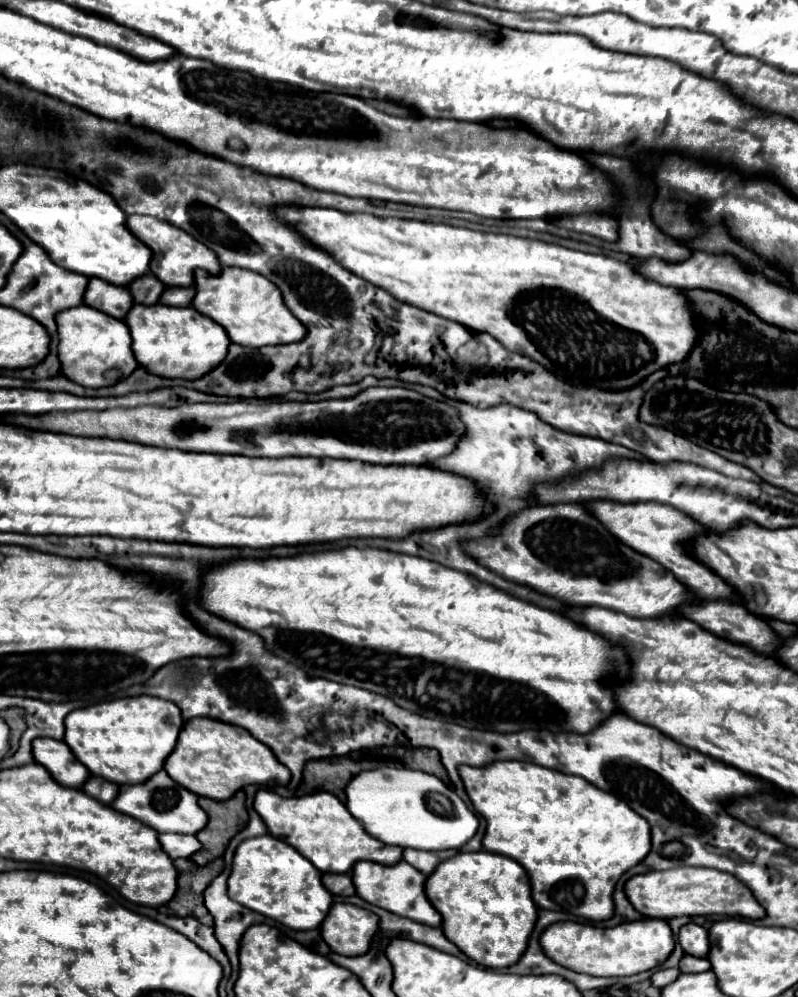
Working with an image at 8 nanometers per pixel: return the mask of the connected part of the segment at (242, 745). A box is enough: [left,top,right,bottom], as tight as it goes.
[165,718,291,802]

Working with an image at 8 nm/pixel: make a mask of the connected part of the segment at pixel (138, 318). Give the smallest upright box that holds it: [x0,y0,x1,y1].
[125,304,231,380]

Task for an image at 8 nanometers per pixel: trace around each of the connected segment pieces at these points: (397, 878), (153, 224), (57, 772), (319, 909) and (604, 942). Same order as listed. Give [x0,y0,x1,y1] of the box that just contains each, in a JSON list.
[[353,860,443,926],[127,216,221,286],[33,738,89,788],[227,834,333,930],[541,920,675,976]]

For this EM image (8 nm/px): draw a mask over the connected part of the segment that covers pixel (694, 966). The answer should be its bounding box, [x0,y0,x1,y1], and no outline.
[679,954,711,972]

